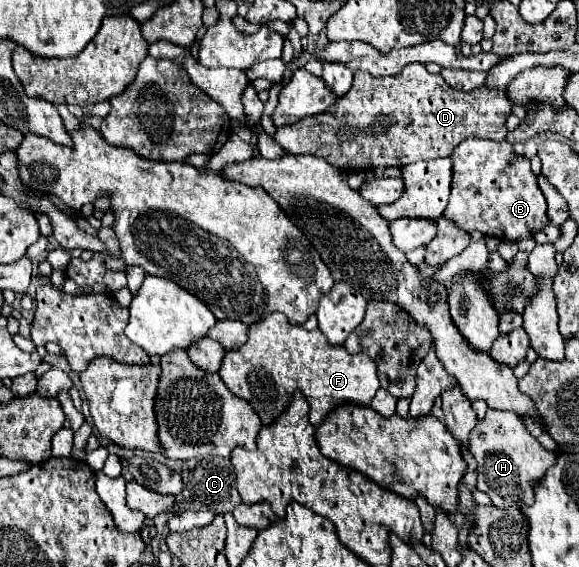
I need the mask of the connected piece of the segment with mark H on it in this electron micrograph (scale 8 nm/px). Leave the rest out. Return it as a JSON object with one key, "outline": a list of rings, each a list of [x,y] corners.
{"outline":[[[487,409],[487,415],[477,421],[469,435],[469,453],[477,461],[477,489],[487,493],[497,507],[533,503],[533,481],[541,479],[555,461],[555,455],[539,445],[517,413],[499,409]]]}

